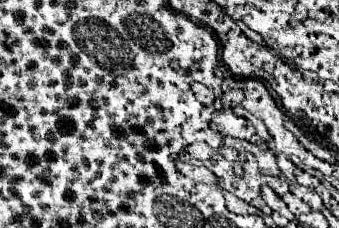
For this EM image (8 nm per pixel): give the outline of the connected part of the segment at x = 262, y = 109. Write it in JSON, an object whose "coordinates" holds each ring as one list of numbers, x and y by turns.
{"coordinates":[[243,79,244,100,242,105,260,118,269,131,269,140,293,140,296,137,284,127,286,116,277,106,262,81]]}

